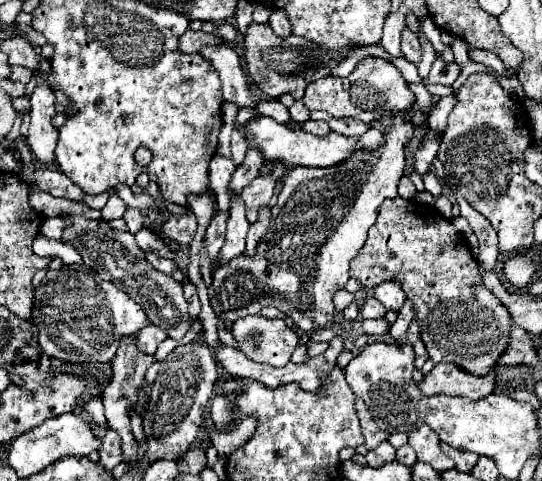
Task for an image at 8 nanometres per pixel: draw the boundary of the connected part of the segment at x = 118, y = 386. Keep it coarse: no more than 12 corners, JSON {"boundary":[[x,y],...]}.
{"boundary":[[124,337],[112,359],[102,401],[110,429],[120,433],[124,461],[136,463],[138,443],[128,409],[138,403],[154,361]]}

